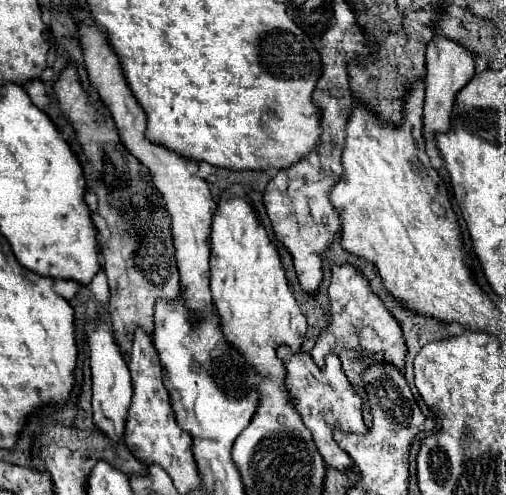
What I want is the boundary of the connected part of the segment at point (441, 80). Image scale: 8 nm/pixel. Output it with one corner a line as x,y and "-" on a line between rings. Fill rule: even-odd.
435,36
427,46
427,76
425,76
425,112
423,112
423,126
429,136
439,132
447,132
451,128
451,110
457,92
475,76
473,56
467,48
453,40
445,40

